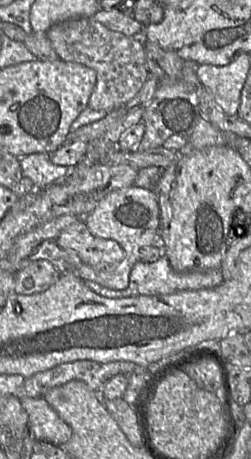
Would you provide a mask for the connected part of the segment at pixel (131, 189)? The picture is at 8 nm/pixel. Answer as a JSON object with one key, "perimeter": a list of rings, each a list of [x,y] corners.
{"perimeter":[[[135,185],[109,192],[97,206],[84,217],[92,235],[116,241],[124,250],[124,258],[112,271],[96,271],[82,264],[76,271],[83,281],[94,281],[113,290],[123,290],[129,284],[132,267],[140,261],[141,251],[156,243],[159,236],[159,205],[154,190]]]}

